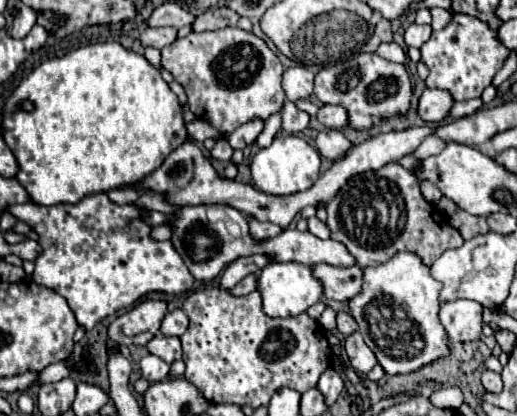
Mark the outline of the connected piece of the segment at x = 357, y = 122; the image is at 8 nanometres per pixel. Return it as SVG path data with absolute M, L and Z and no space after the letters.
M360 53L358 57L338 61L334 67L322 69L314 81L314 95L322 103L346 107L350 127L366 131L382 119L388 119L396 113L406 113L410 109L412 85L404 65L386 61L376 53Z

